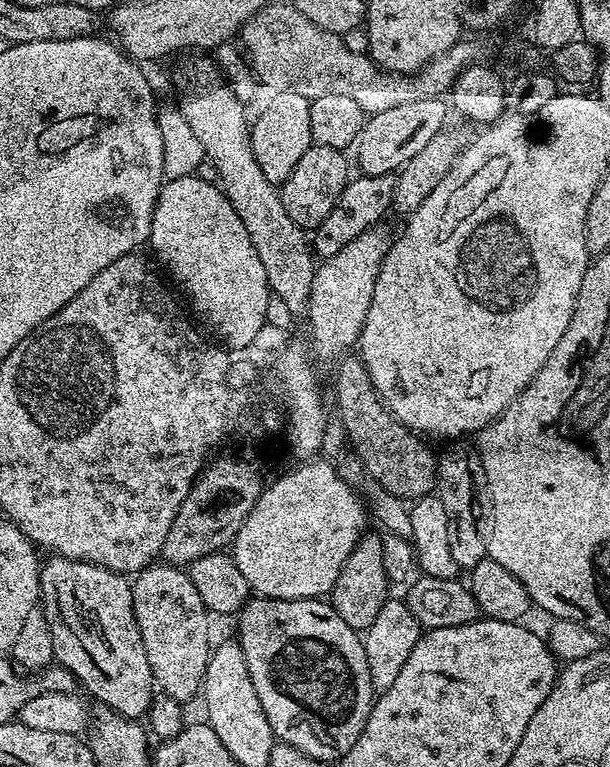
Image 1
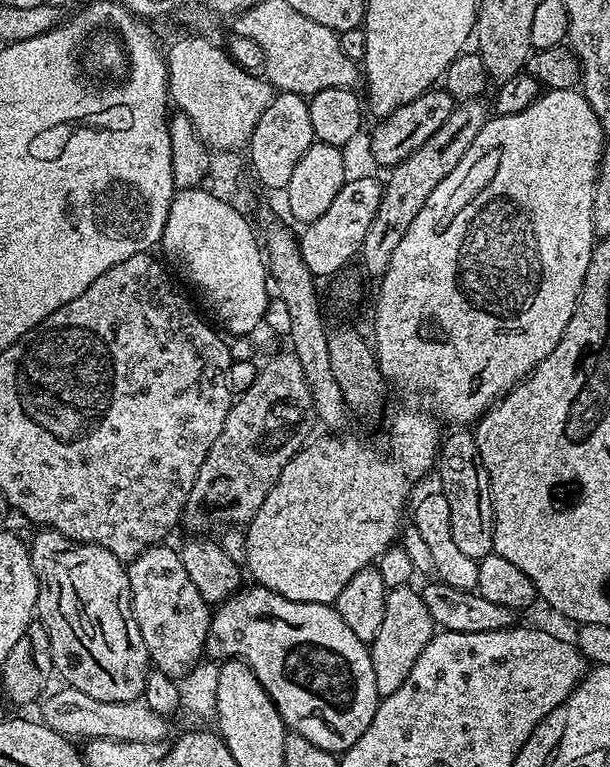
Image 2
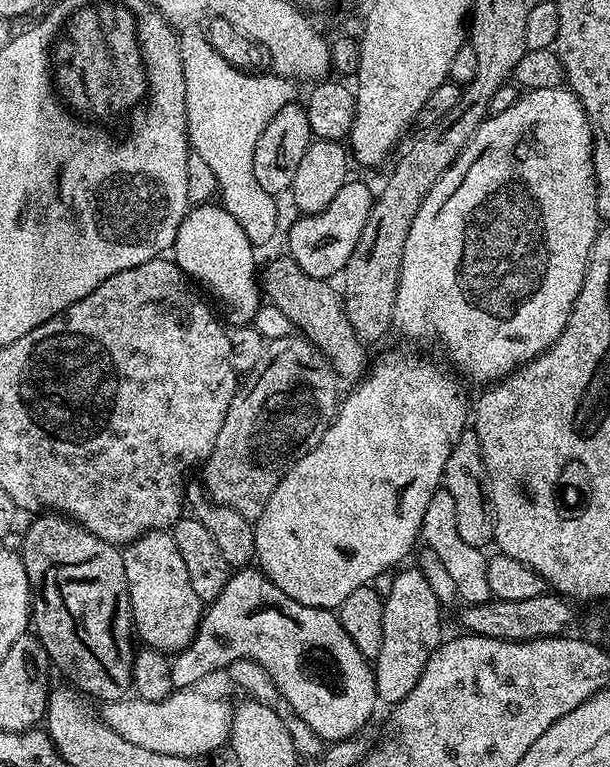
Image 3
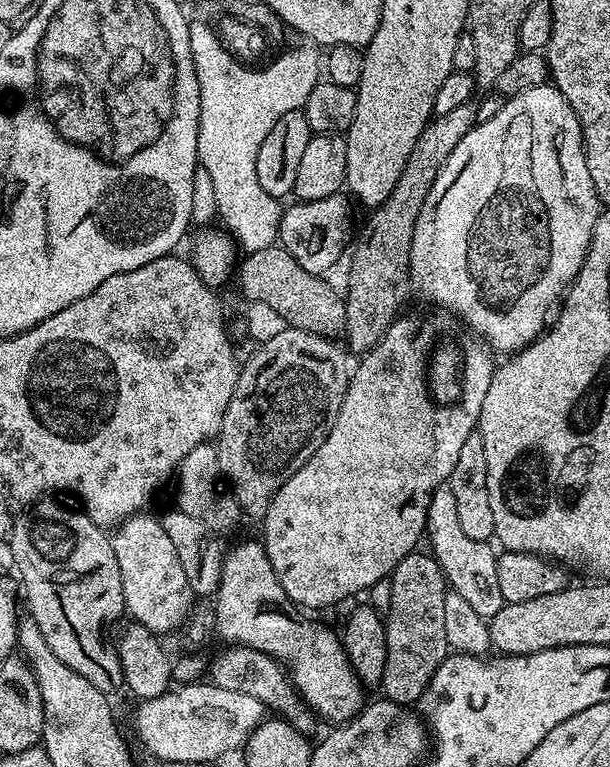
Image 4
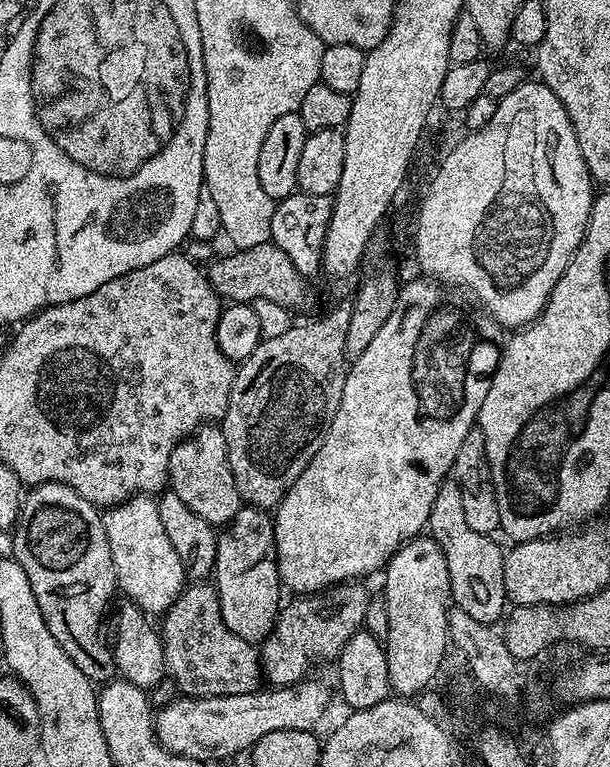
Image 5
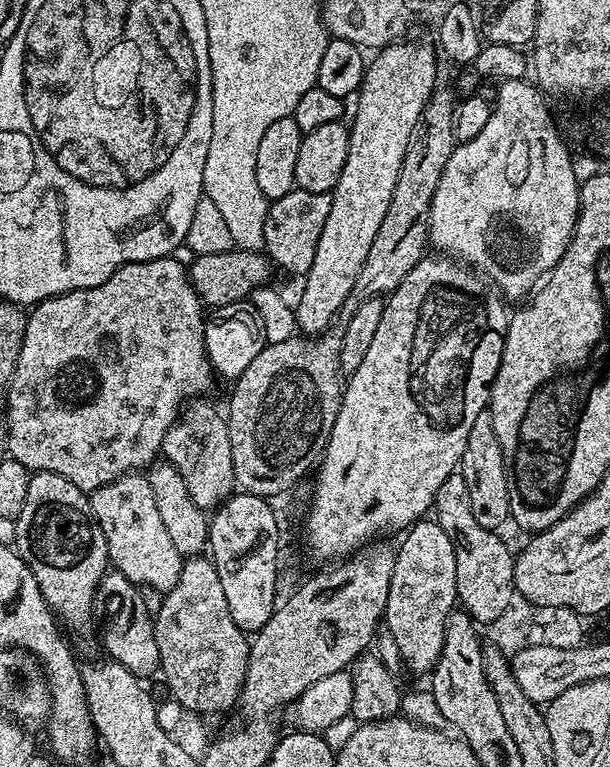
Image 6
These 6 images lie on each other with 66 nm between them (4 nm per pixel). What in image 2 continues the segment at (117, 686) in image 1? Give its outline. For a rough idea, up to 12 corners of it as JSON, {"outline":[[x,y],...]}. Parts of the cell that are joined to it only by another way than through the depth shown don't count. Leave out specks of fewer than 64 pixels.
{"outline":[[30,540],[55,675],[98,702],[150,671],[125,561]]}

